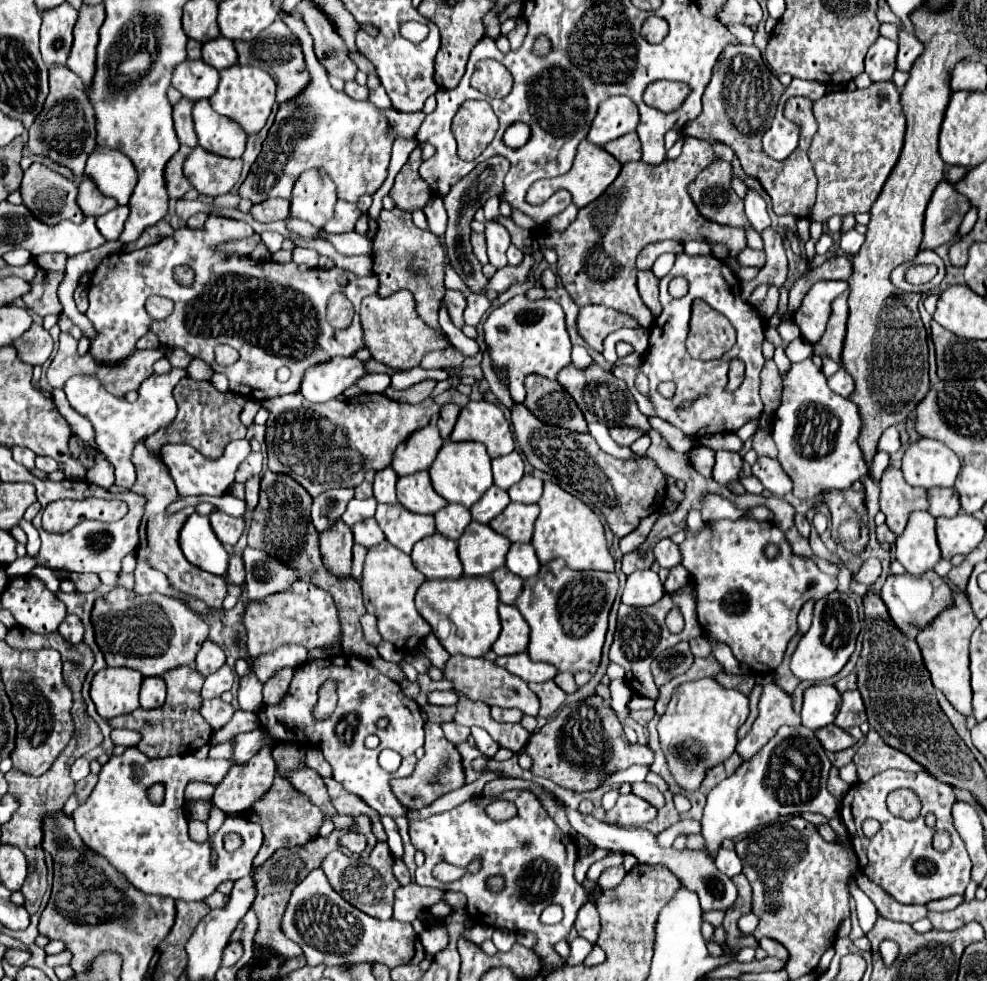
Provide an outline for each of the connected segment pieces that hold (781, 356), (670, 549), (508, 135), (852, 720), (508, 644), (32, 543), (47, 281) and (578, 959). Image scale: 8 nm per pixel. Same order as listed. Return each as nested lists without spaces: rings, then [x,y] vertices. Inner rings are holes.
[[[778,346],[778,348],[776,348],[774,362],[776,362],[780,374],[786,374],[786,372],[788,372],[788,368],[790,368],[790,360],[788,360],[788,356],[784,354],[784,346]]]
[[[664,538],[654,546],[654,558],[662,568],[674,568],[676,564],[680,564],[678,546],[670,538]]]
[[[516,122],[504,132],[502,140],[510,148],[520,148],[528,140],[528,136],[530,136],[530,128],[526,124],[522,124],[522,122]]]
[[[858,690],[852,692],[844,692],[842,694],[842,708],[834,720],[836,726],[848,730],[850,726],[860,726],[862,722],[866,722],[866,708],[862,702],[862,696]]]
[[[500,604],[500,620],[502,620],[502,632],[498,640],[494,642],[494,652],[506,652],[506,654],[518,654],[528,648],[530,642],[530,626],[520,614],[516,606]]]
[[[24,519],[21,520],[19,526],[24,530],[27,536],[26,550],[27,554],[35,557],[40,549],[41,540],[38,531],[34,528],[31,522]]]
[[[36,270],[34,280],[30,280],[30,292],[24,294],[24,302],[30,310],[34,310],[40,316],[46,314],[60,314],[62,306],[56,294],[56,284],[60,284],[64,278],[64,272],[48,272],[48,270]]]
[[[578,936],[578,938],[574,938],[570,942],[570,954],[568,954],[568,958],[564,962],[566,964],[582,964],[584,958],[590,954],[590,950],[592,950],[592,944]]]

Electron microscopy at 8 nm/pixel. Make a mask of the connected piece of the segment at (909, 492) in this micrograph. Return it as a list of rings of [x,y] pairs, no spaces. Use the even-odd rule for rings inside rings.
[[[888,466],[880,478],[880,510],[886,514],[888,528],[898,536],[914,510],[928,510],[924,488],[906,484],[902,470]]]

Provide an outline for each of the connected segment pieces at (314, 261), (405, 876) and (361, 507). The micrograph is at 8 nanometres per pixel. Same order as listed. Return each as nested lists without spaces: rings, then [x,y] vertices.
[[[295,247],[293,250],[293,261],[300,265],[306,264],[309,268],[317,268],[320,254],[314,249],[307,247]]]
[[[394,858],[394,876],[396,876],[396,880],[398,880],[402,886],[406,886],[406,884],[410,882],[408,868],[406,868],[404,860],[400,860],[400,858]]]
[[[354,498],[354,500],[348,504],[342,520],[344,520],[348,526],[354,526],[356,522],[362,522],[362,520],[366,520],[366,518],[372,518],[374,512],[376,512],[376,504],[378,504],[378,502],[376,502],[374,498],[368,498],[368,500],[358,500],[358,498]]]

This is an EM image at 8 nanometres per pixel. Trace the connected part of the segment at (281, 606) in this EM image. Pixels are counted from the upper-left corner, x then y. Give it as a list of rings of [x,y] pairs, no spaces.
[[[300,582],[296,588],[292,588],[292,592],[272,596],[272,600],[264,600],[264,604],[250,604],[244,612],[244,624],[248,628],[250,656],[272,652],[272,648],[278,648],[282,644],[300,644],[306,650],[312,650],[316,646],[334,648],[340,646],[342,640],[340,618],[332,596],[310,582]]]

